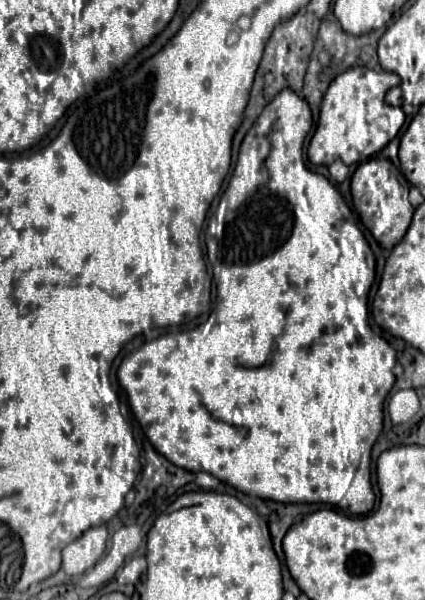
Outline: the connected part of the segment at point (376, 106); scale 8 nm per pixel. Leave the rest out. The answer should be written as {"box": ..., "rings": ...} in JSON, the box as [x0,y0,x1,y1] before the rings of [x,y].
{"box":[309,66,405,164],"rings":[[[363,66],[349,68],[331,86],[323,96],[321,116],[317,130],[309,144],[309,160],[313,164],[333,164],[337,158],[345,164],[365,162],[381,148],[385,148],[401,130],[405,114],[401,108],[385,104],[387,91],[401,83],[400,77],[392,72],[367,70]]]}

